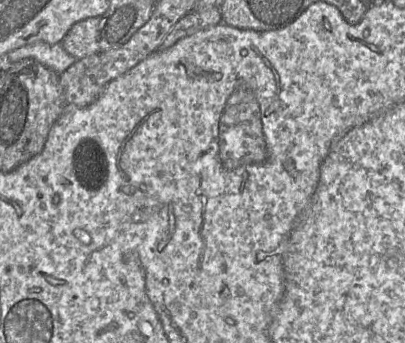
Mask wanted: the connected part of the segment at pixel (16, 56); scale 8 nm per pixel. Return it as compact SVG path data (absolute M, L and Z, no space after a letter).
M36 42L12 50L7 53L7 56L13 63L32 58L59 75L76 61L73 56L65 51L61 43L51 45Z

